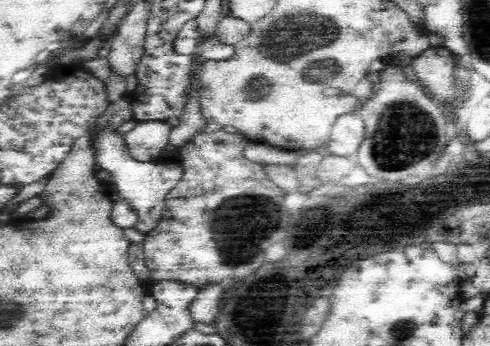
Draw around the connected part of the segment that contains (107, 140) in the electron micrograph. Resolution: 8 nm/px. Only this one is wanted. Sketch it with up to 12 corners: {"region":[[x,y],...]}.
{"region":[[100,114],[86,130],[100,170],[152,232],[180,162],[138,162]]}

